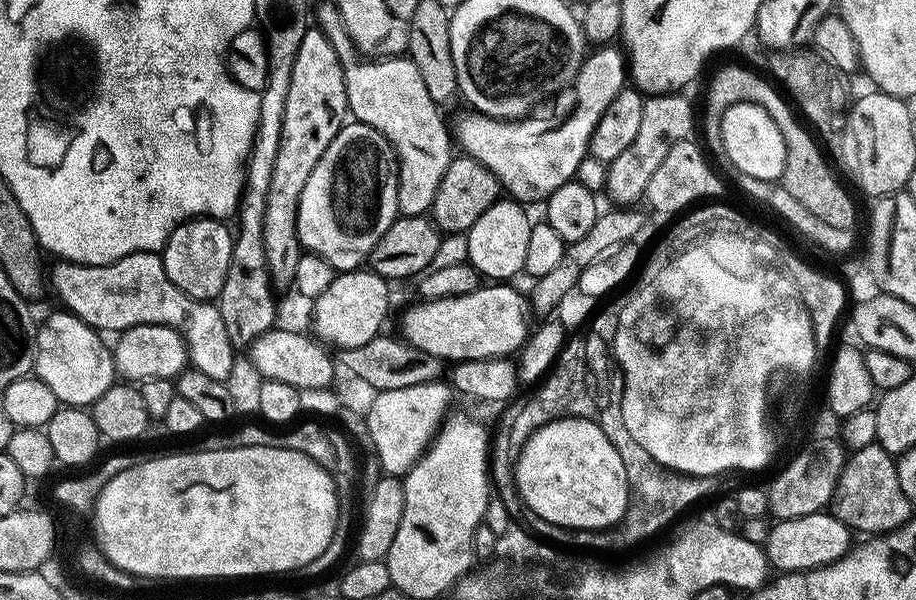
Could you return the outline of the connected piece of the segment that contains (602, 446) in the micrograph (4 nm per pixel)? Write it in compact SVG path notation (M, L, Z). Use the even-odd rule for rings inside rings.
M580 416L549 419L530 437L514 460L516 491L523 507L532 511L536 520L545 520L559 528L581 528L589 534L615 528L626 514L629 497L629 468L622 466L616 446L595 419L583 420Z

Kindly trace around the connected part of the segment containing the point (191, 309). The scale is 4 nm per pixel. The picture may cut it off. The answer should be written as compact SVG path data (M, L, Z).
M135 252L113 264L73 264L71 262L56 262L50 270L50 284L56 287L65 309L84 320L88 325L105 333L119 334L139 324L161 324L173 328L184 339L188 348L188 359L191 367L202 370L210 378L231 381L232 371L236 368L238 350L230 342L230 334L226 334L226 322L222 322L222 314L215 303L206 300L190 298L170 278L164 269L164 261L154 252Z

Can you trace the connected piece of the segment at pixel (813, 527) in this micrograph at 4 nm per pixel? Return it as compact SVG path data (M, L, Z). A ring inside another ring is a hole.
M827 511L806 514L802 518L776 520L768 529L768 541L762 546L769 565L777 573L808 572L812 568L825 568L835 560L848 555L854 544L853 533L837 516Z

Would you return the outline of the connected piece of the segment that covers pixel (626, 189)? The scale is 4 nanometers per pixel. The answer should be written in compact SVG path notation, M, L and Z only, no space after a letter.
M666 92L649 95L642 106L642 126L638 130L638 135L634 137L634 142L630 142L630 146L626 146L626 150L622 150L622 154L618 154L618 158L614 158L607 164L606 195L608 194L612 200L617 200L615 203L620 206L632 206L643 201L644 191L650 182L650 177L654 175L654 170L658 170L662 158L666 158L666 154L670 154L670 146L687 140L692 135L692 104L684 97L684 94Z

